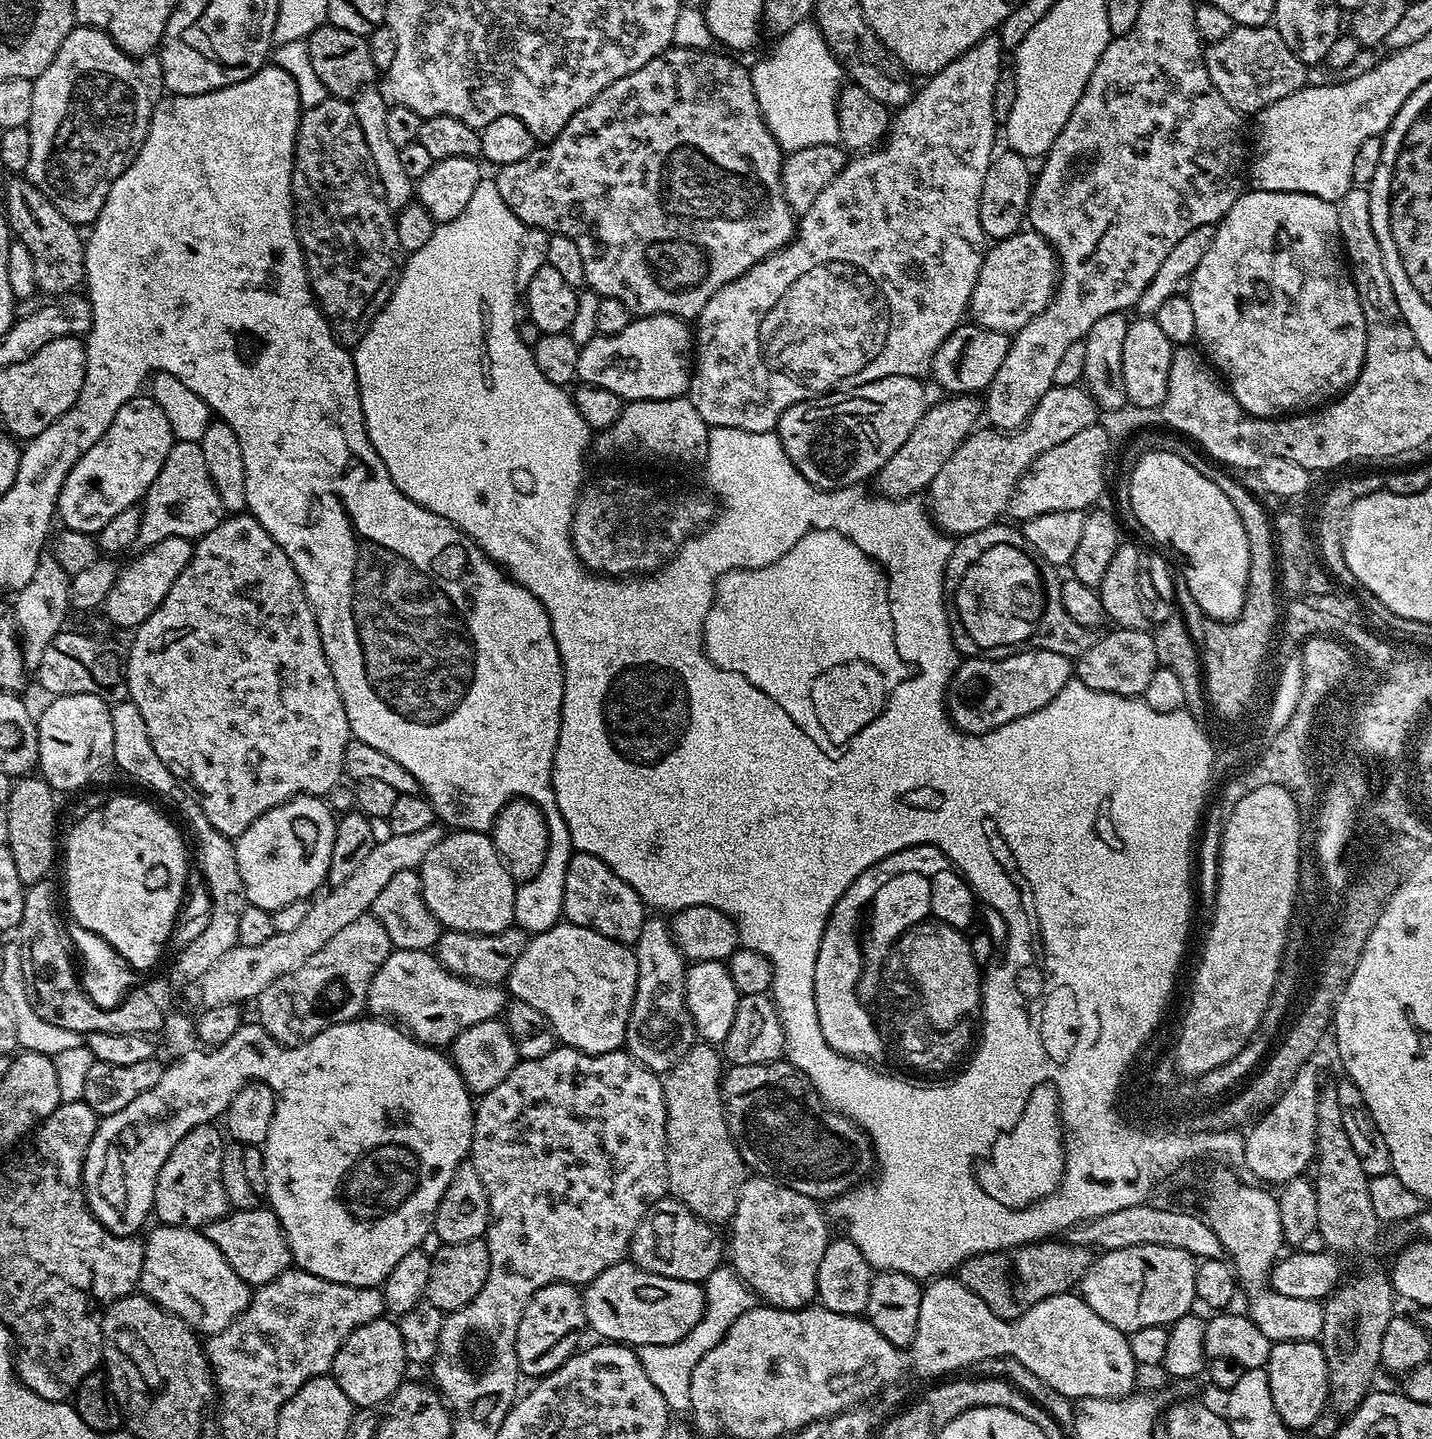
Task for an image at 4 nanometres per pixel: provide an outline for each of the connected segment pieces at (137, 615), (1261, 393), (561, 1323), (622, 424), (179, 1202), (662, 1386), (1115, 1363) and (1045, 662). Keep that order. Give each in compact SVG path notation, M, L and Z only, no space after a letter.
M171 536L162 542L145 547L144 553L137 560L132 560L128 565L121 567L116 573L116 581L110 590L110 594L105 598L102 605L102 612L108 615L108 620L112 624L117 624L120 628L135 630L140 627L146 618L170 594L170 586L174 586L174 578L186 570L186 566L192 557L193 541L181 536Z
M1248 190L1236 199L1232 209L1215 227L1216 233L1209 250L1202 255L1202 260L1193 269L1187 281L1186 295L1190 307L1194 310L1196 340L1210 357L1217 373L1232 389L1236 401L1252 416L1280 418L1285 414L1299 414L1315 409L1347 392L1358 378L1366 358L1366 318L1360 305L1358 290L1352 281L1352 273L1346 263L1336 204L1314 197L1310 193L1266 193Z
M547 1284L530 1298L516 1331L516 1357L525 1377L548 1376L574 1354L572 1336L585 1331L583 1295L575 1284Z
M687 398L634 400L625 403L619 418L595 437L594 452L596 448L600 456L613 452L628 460L653 460L668 468L692 468L695 464L696 467L703 466L708 460L709 431L709 424Z
M197 1123L188 1131L186 1138L170 1150L170 1158L162 1162L152 1203L155 1219L158 1218L160 1224L200 1230L204 1225L228 1215L230 1205L226 1190L222 1190L222 1154L226 1140L221 1129L217 1128Z
M728 1266L716 1268L714 1274L710 1274L708 1279L703 1281L702 1287L705 1296L704 1313L698 1324L681 1341L674 1342L673 1345L642 1345L638 1348L642 1370L646 1370L650 1382L654 1382L654 1386L658 1386L658 1394L662 1394L662 1398L666 1398L669 1409L673 1413L687 1413L692 1407L690 1378L693 1364L702 1362L704 1355L710 1350L714 1350L714 1346L718 1346L718 1342L722 1342L722 1338L728 1333L730 1326L734 1326L737 1318L746 1314L746 1310L757 1307L758 1304L756 1293L741 1280L735 1270Z
M952 1274L933 1279L922 1291L914 1351L916 1353L912 1356L913 1366L928 1376L940 1376L936 1378L959 1373L956 1372L959 1368L971 1369L986 1358L1012 1356L1018 1362L1022 1362L1026 1370L1038 1374L1042 1382L1054 1386L1058 1394L1066 1394L1070 1398L1089 1396L1119 1400L1121 1396L1129 1395L1135 1389L1132 1387L1136 1384L1136 1372L1138 1373L1134 1354L1130 1354L1128 1336L1110 1326L1110 1322L1098 1318L1098 1314L1090 1310L1083 1296L1073 1294L1071 1291L1060 1293L1030 1306L1016 1320L1003 1320L986 1306L986 1302L978 1294L971 1292Z
M1040 647L1028 648L997 660L965 659L957 663L952 681L948 684L948 719L955 728L961 728L971 736L993 732L998 726L1006 726L1012 720L1040 711L1063 693L1073 676L1074 664L1069 657Z

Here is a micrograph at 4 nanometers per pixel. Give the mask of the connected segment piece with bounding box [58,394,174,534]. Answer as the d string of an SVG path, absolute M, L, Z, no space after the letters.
M138 394L118 410L110 430L72 467L60 491L58 516L67 530L97 534L107 522L127 507L143 501L148 487L158 478L174 437L170 422L151 395Z

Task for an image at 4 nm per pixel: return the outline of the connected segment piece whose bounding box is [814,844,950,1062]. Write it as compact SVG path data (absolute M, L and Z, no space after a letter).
M933 844L906 846L906 850L894 850L894 854L886 854L874 866L866 866L846 890L840 892L838 902L834 902L832 913L824 923L822 942L816 947L814 962L814 1006L816 1007L816 1026L822 1030L825 1044L829 1044L834 1052L844 1058L859 1058L865 1062L876 1062L886 1052L886 1040L881 1029L872 1025L856 987L862 984L860 975L864 969L864 949L862 947L862 917L871 905L874 894L890 882L890 878L898 878L898 874L914 874L921 872L926 877L942 874L950 865L948 855Z

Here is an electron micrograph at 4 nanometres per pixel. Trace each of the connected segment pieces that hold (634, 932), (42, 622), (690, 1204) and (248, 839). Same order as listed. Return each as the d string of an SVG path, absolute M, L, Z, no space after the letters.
M576 852L572 855L570 866L566 870L566 888L562 894L562 902L564 903L563 919L567 923L586 926L606 938L629 946L635 945L638 934L642 934L642 926L646 919L646 906L640 900L640 895L626 882L622 882L622 878L618 878L618 874L614 874L614 870L610 870L606 862L594 858L594 854Z
M51 554L41 556L34 570L34 578L30 578L30 582L26 582L26 586L22 586L22 590L14 596L16 635L20 637L20 649L25 669L35 670L40 665L46 646L50 646L50 641L65 627L64 619L67 618L68 612L70 613L69 594L68 572L62 570L62 566L58 566L55 556Z
M697 1042L674 1065L663 1073L666 1098L666 1146L668 1147L668 1192L708 1224L724 1226L731 1221L738 1206L738 1194L746 1179L746 1165L728 1129L722 1091L722 1056L711 1044Z
M293 796L286 803L266 810L266 814L250 822L241 836L235 837L238 874L242 874L242 886L249 904L274 913L296 900L315 897L325 887L338 820L336 816L332 817L331 810L324 803L319 796Z

